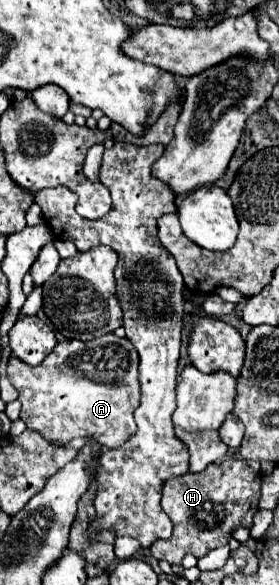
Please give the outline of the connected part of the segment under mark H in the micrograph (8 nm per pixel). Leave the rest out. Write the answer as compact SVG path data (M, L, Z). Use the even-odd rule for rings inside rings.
M225 459L211 463L201 473L189 473L165 481L161 507L173 521L173 535L165 541L155 541L151 555L171 565L181 565L187 553L195 557L207 555L211 549L227 545L237 527L251 527L261 497L261 473L243 459Z

